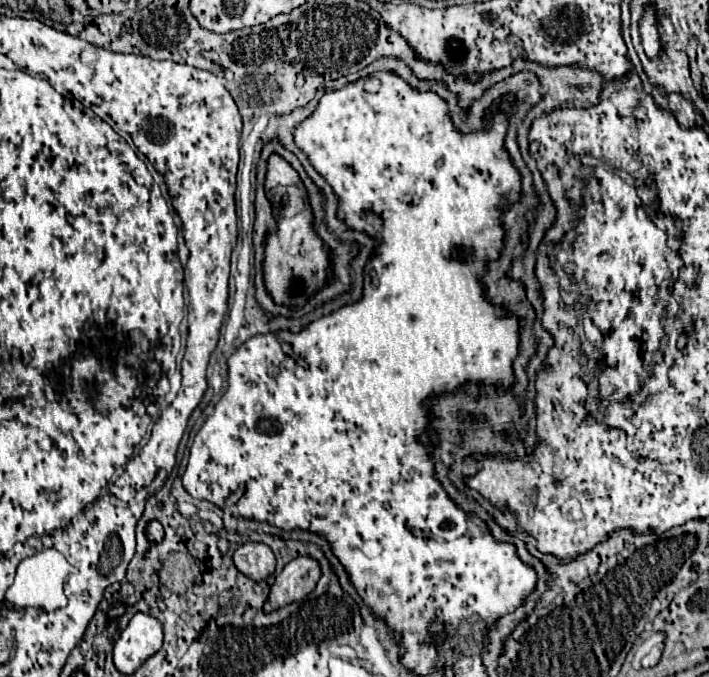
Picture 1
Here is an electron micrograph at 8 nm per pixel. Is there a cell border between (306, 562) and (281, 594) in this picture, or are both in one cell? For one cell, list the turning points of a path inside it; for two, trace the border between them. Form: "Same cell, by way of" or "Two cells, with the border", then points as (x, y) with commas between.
Same cell, by way of (281, 592)

